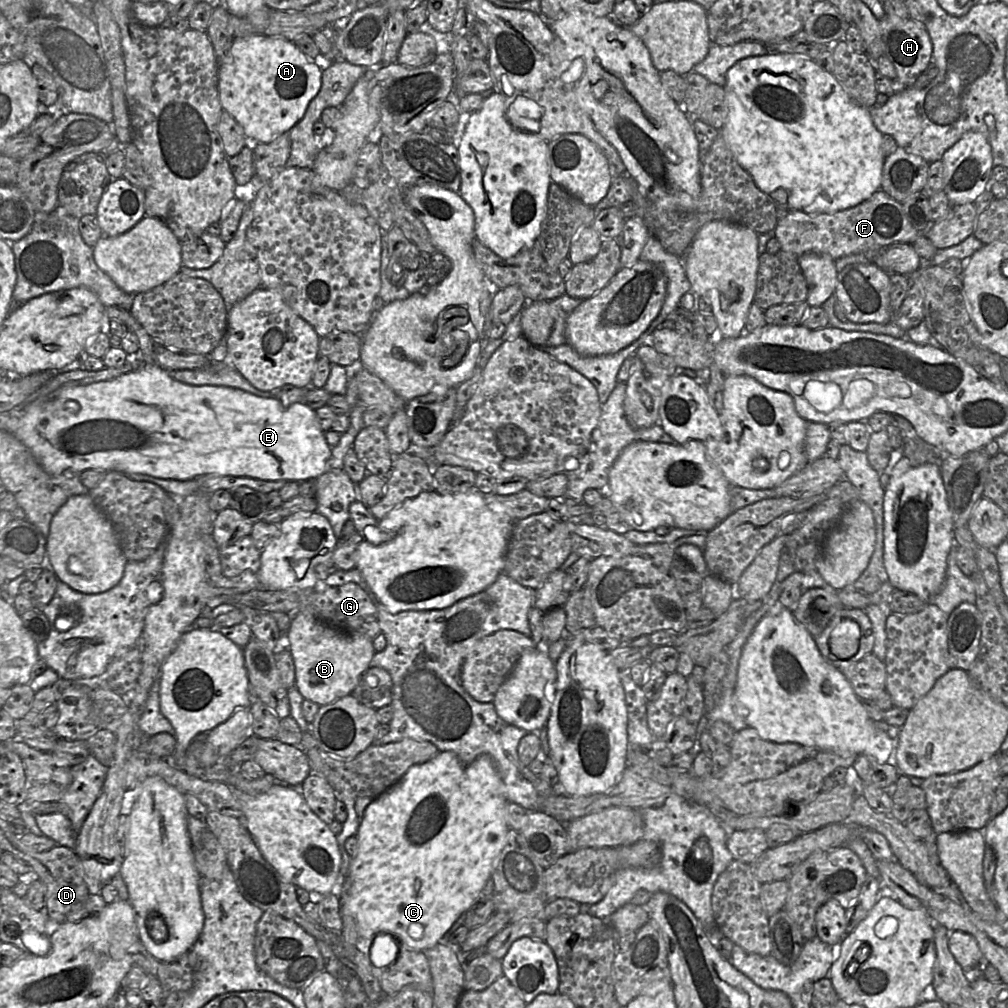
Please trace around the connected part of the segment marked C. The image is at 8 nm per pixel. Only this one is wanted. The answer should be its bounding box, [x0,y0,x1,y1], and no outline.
[345,751,509,952]

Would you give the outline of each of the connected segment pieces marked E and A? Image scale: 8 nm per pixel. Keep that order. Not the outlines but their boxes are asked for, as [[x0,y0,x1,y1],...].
[[4,317,331,482],[218,34,323,144]]

